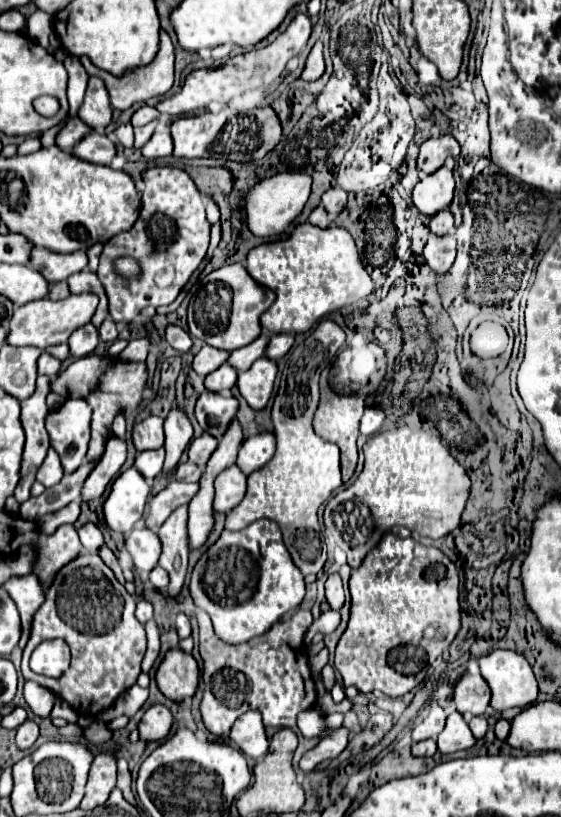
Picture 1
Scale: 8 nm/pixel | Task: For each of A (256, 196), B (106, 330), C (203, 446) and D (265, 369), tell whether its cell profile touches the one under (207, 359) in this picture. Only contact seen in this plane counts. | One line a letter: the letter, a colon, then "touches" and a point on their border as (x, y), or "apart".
A: apart
B: apart
C: apart
D: apart

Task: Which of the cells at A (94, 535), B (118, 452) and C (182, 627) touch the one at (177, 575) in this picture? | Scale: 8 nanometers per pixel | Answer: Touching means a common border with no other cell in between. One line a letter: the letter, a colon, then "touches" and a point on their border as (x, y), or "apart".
A: apart
B: apart
C: apart

